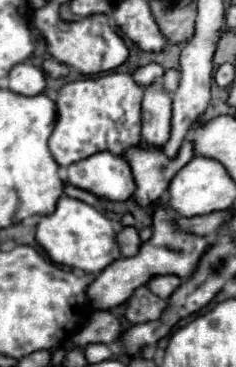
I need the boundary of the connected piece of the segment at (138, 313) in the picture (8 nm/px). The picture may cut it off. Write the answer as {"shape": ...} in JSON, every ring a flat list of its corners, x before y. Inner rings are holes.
{"shape":[[139,287,131,299,127,301,125,309,125,319,129,323,145,323,145,321,155,321,161,317,165,311,167,301,159,299,155,293,151,293,147,287]]}

